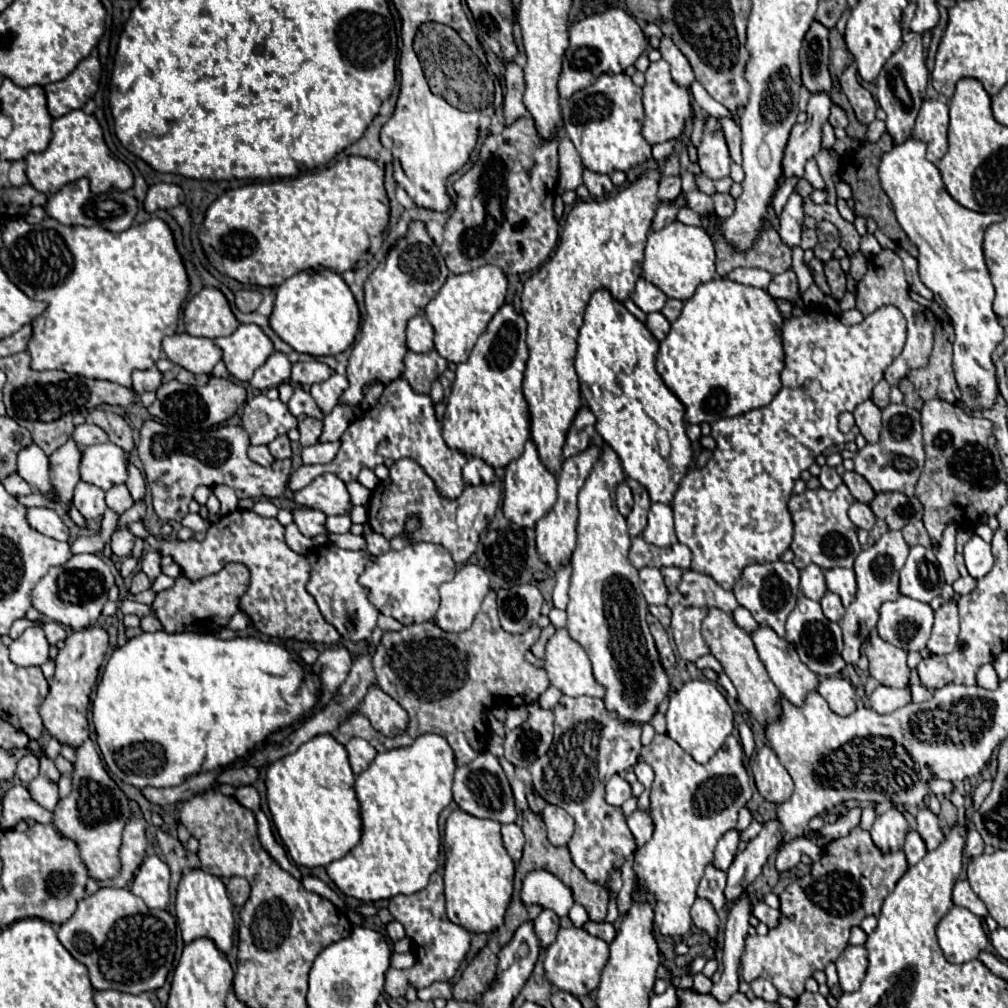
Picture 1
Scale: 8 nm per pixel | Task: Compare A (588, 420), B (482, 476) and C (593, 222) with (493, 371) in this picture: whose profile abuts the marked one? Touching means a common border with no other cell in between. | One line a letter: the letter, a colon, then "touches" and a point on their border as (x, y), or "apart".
A: apart
B: touches (482, 459)
C: touches (524, 371)

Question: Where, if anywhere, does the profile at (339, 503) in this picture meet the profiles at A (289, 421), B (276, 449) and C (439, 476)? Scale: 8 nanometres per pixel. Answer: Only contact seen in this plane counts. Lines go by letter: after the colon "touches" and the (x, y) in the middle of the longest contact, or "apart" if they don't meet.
A: apart
B: apart
C: touches (319, 477)

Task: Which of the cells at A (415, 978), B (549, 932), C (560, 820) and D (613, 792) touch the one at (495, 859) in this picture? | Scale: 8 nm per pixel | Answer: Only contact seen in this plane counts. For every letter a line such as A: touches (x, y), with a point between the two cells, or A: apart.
A: touches (445, 909)
B: apart
C: apart
D: apart

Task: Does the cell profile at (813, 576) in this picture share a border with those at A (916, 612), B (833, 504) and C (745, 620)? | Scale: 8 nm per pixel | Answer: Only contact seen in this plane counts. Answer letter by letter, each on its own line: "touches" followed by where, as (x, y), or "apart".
A: apart
B: touches (814, 564)
C: apart

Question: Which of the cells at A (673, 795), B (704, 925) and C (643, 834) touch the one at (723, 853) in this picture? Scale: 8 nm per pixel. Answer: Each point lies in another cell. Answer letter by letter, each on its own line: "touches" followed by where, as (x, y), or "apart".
A: touches (718, 842)
B: apart
C: apart

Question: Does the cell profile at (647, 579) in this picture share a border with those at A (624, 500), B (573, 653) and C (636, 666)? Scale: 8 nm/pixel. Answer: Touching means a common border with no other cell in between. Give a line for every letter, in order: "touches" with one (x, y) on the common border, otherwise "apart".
A: apart
B: apart
C: touches (640, 589)

